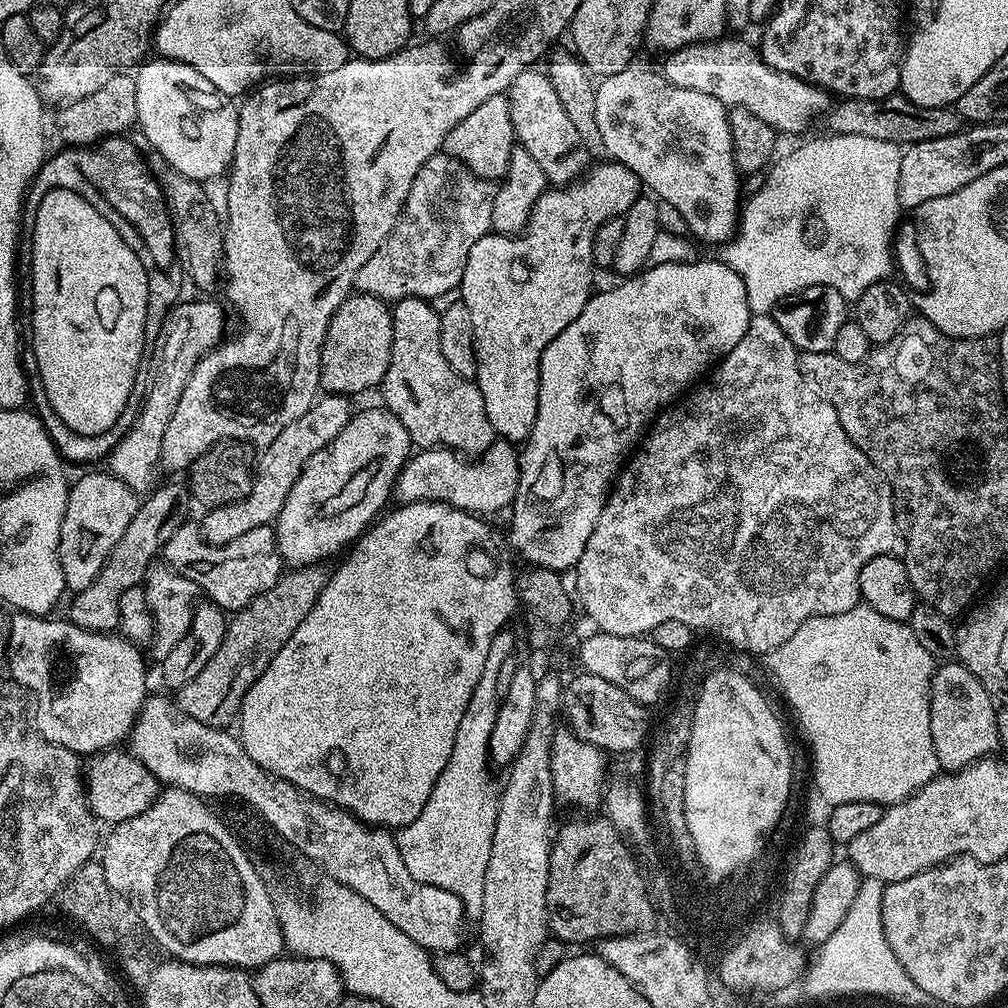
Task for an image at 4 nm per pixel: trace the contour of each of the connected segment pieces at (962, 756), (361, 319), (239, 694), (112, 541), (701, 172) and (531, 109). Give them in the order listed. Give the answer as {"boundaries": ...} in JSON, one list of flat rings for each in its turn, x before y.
{"boundaries":[[[944,662,933,671,932,697,930,698,930,738,934,742,936,757,940,759,941,769,957,772,961,768,991,757,1000,747,998,738,997,705,994,697,982,686,982,682,970,669,959,662]],[[353,294,342,302,326,330,320,359,320,386,325,393,349,398,381,383,390,366,392,310,385,301]],[[323,563,306,564,295,570,285,571,277,584,270,586,262,594,258,594,258,598,251,600,245,608,239,609,233,615,236,617,228,620,228,628,224,632,222,646,218,646,214,658,210,658,210,662,206,662,206,666,202,666,202,671,175,693,174,703,183,715,194,718,206,726,223,729,227,729,228,723,231,720,233,723,239,717,240,707,250,686,270,666,270,662,278,654,278,650,282,650,284,643,292,637,294,630,298,630,302,618,306,618,306,614,310,614,314,602,320,597,320,591,328,585,330,572,324,567]],[[100,470,85,471,88,473,77,484,75,481,69,487,66,514,62,518,60,565,64,575,65,589,72,594,86,590,86,586,90,586,90,582,94,582,96,575,104,569,104,563,110,550,114,550,114,546,118,546,118,538,122,538,126,526,130,526,130,518,134,518,134,514,140,508,137,493,132,492,130,486,126,486,126,482,122,482,107,470,96,471]],[[636,67,605,76,595,85,597,124,608,155,615,163,631,170,653,197,674,206,682,214,687,231,692,231,697,241,723,246,735,237,742,215,742,176,732,153,728,108,718,98,710,98,710,94,674,86,659,71]],[[525,70,514,78,508,87,507,98,510,108,510,122,514,126,516,144,542,166,542,174,549,185,567,186,577,179,589,167,590,159,574,130,561,99,554,94,554,86,550,86,547,75,543,71]]]}

